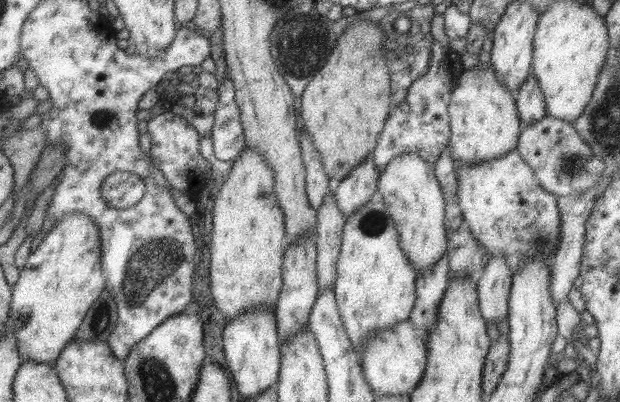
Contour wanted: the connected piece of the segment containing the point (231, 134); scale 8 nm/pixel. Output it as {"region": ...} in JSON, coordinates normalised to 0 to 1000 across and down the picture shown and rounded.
{"region":[[[368,189],[352,209],[348,226],[353,234],[353,254],[345,279],[345,311],[339,331],[345,383],[353,398],[376,403],[398,363],[387,269],[379,249],[377,204]]]}

